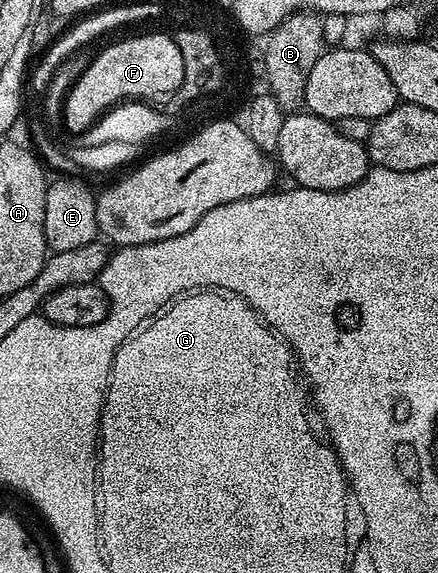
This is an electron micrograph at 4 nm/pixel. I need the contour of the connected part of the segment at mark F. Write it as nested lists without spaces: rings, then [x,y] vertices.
[[[149,33],[134,37],[126,42],[117,42],[114,46],[107,47],[98,58],[94,57],[77,82],[70,87],[65,97],[63,126],[73,136],[82,134],[107,110],[126,100],[155,100],[153,98],[161,98],[164,94],[173,96],[180,91],[183,84],[183,56],[179,56],[179,48],[170,35]]]

